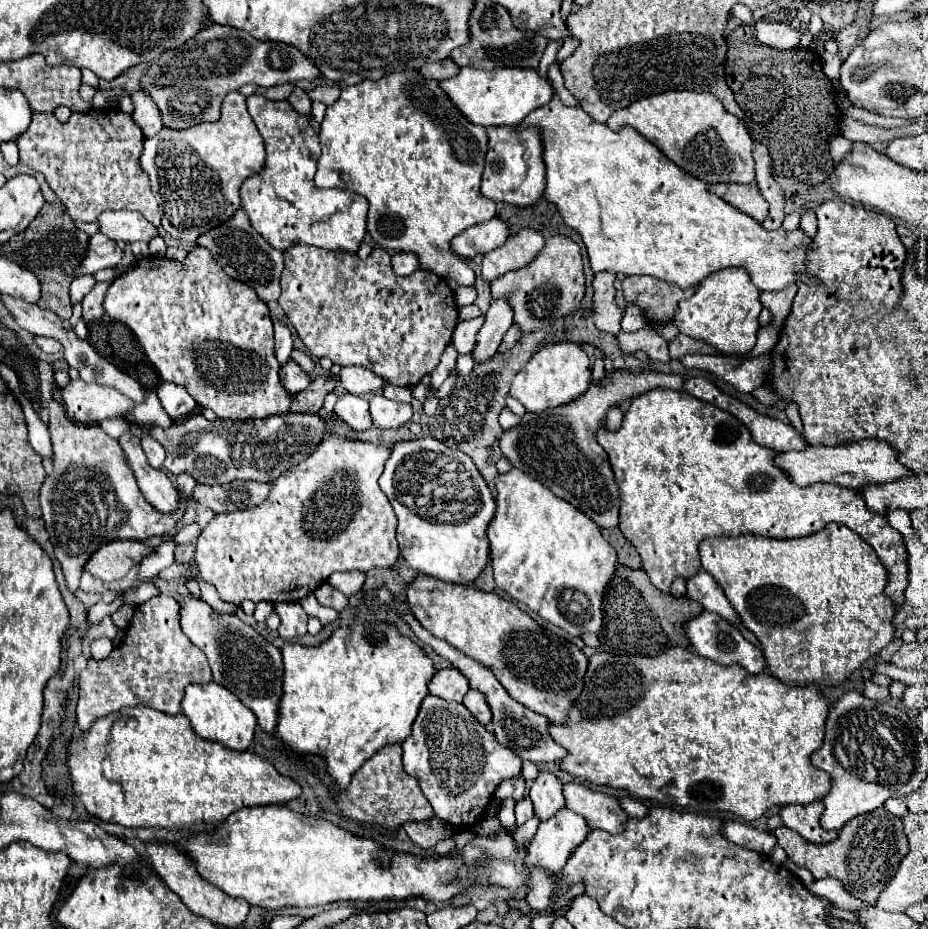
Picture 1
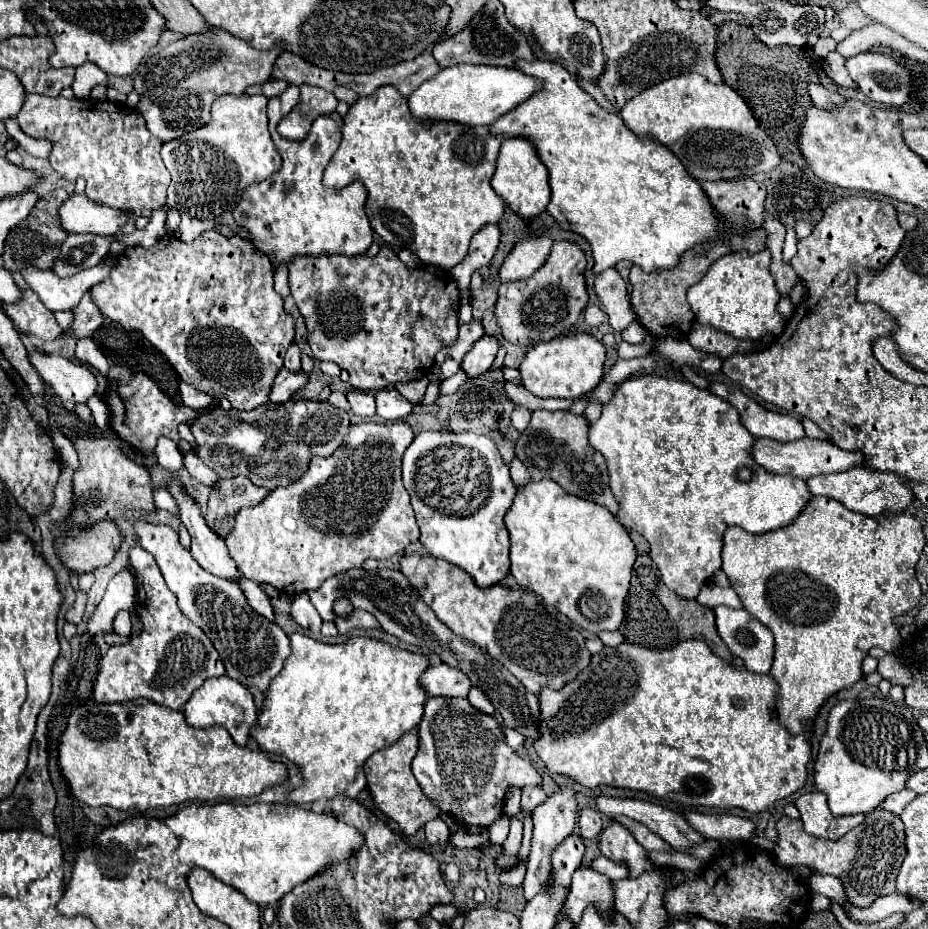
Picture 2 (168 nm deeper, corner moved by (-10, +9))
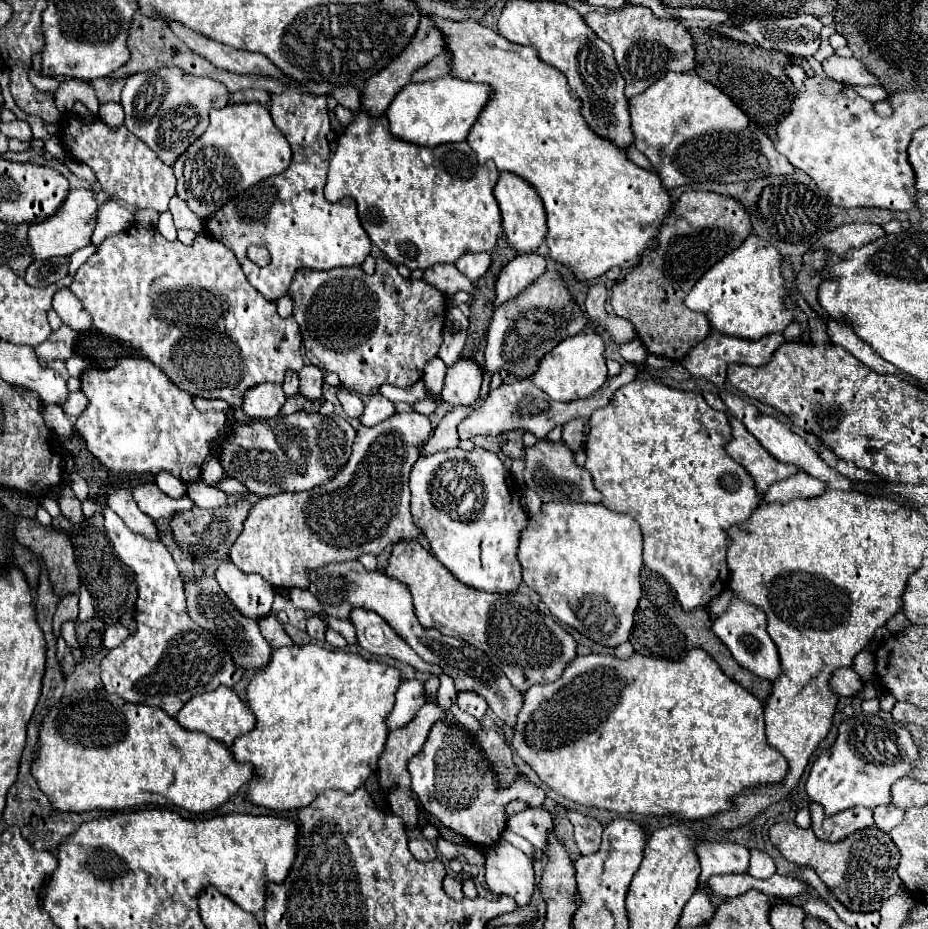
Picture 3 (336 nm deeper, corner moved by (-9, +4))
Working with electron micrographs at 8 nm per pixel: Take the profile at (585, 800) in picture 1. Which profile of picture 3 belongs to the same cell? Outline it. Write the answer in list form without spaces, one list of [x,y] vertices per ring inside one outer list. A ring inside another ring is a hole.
[[[703,841],[697,847],[701,861],[699,881],[707,881],[711,875],[731,875],[745,873],[749,867],[749,851],[737,843],[715,843]]]

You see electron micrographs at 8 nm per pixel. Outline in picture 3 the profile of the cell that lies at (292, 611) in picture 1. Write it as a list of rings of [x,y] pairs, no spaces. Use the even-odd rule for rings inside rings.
[[[307,619],[307,633],[313,637],[313,639],[319,639],[319,641],[325,641],[325,631],[327,631],[327,623],[321,621],[321,619]]]

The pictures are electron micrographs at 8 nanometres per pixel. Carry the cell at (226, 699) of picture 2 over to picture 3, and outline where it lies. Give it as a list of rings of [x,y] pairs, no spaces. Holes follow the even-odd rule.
[[[219,687],[211,693],[201,693],[199,697],[193,697],[177,713],[175,719],[179,721],[181,727],[185,727],[189,731],[207,733],[211,739],[221,741],[227,747],[231,747],[239,735],[245,735],[255,727],[255,717],[251,713],[251,709],[237,697],[237,693],[233,689],[227,689],[227,687]]]

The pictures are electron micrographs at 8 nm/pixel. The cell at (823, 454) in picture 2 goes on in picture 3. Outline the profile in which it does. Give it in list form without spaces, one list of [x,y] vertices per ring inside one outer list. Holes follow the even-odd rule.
[[[731,417],[729,423],[731,423],[731,441],[725,445],[725,451],[741,467],[745,467],[747,473],[753,477],[755,489],[757,489],[757,495],[759,497],[767,491],[767,487],[771,483],[783,481],[789,475],[799,473],[797,467],[779,463],[775,457],[771,457],[761,447],[761,443],[745,429],[745,425],[741,421],[737,421],[735,417]]]

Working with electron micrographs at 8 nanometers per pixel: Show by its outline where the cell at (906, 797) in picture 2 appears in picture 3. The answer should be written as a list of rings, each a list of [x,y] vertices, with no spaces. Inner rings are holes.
[[[893,803],[889,805],[883,805],[883,807],[877,807],[875,811],[875,827],[889,833],[893,827],[897,827],[903,819],[903,809],[897,809]]]

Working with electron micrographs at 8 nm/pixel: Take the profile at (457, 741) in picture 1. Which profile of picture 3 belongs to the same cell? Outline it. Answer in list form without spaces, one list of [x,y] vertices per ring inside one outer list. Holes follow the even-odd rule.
[[[437,721],[431,727],[423,749],[409,759],[407,769],[411,775],[411,789],[419,797],[421,807],[477,847],[491,847],[501,839],[507,825],[505,805],[511,799],[529,801],[531,807],[539,807],[545,799],[543,789],[527,777],[521,777],[505,791],[497,791],[495,775],[489,763],[483,761],[479,749],[471,743],[471,737],[461,727],[455,729],[455,725],[447,725],[445,721]]]

